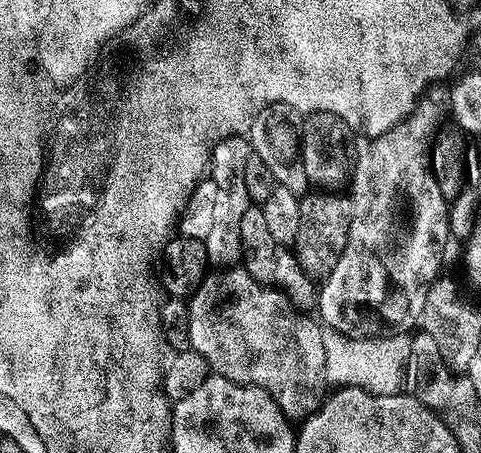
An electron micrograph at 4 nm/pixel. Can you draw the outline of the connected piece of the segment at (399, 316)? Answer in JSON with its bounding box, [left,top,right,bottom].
[318,97,450,336]

